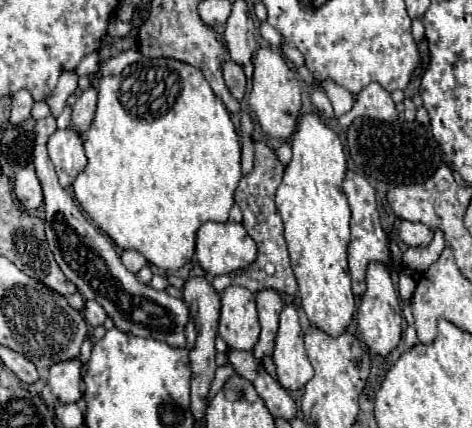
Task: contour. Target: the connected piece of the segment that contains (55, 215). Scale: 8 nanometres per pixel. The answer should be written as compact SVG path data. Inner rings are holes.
M49 115L45 119L37 121L35 133L35 155L33 163L37 169L37 177L43 187L45 195L45 233L49 249L55 255L57 265L65 273L65 277L77 285L79 293L85 299L97 301L107 317L113 319L115 327L127 335L135 337L147 337L155 341L163 341L169 347L181 349L185 347L185 325L189 323L189 309L181 299L171 297L167 291L157 291L145 283L141 283L131 271L125 269L125 265L119 259L119 253L115 251L113 241L105 237L105 233L93 223L85 219L73 197L59 185L53 163L47 155L47 139L55 133L55 119Z

